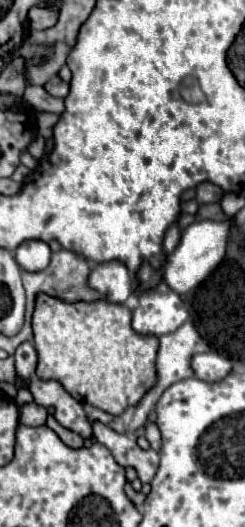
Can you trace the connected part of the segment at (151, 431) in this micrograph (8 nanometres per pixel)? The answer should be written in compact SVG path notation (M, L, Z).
M148 422L144 426L144 436L150 442L150 448L154 448L154 450L160 448L160 430L158 430L158 426L154 422Z

